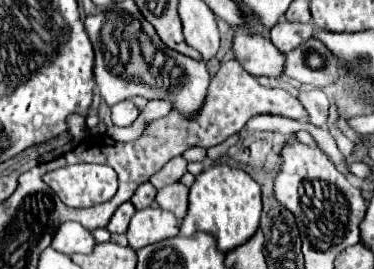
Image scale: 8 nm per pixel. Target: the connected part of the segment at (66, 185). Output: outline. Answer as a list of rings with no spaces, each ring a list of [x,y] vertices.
[[[75,164],[45,174],[51,190],[73,208],[107,202],[117,192],[115,170],[108,165]]]

